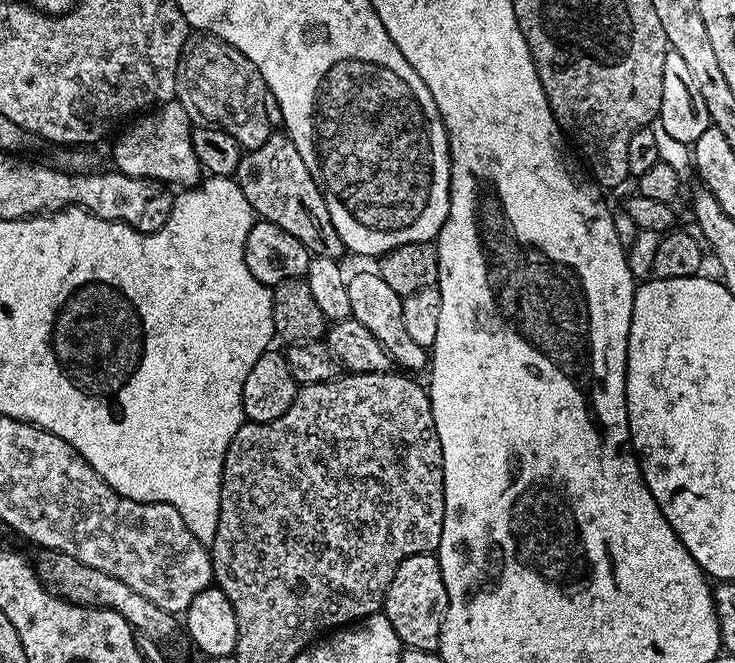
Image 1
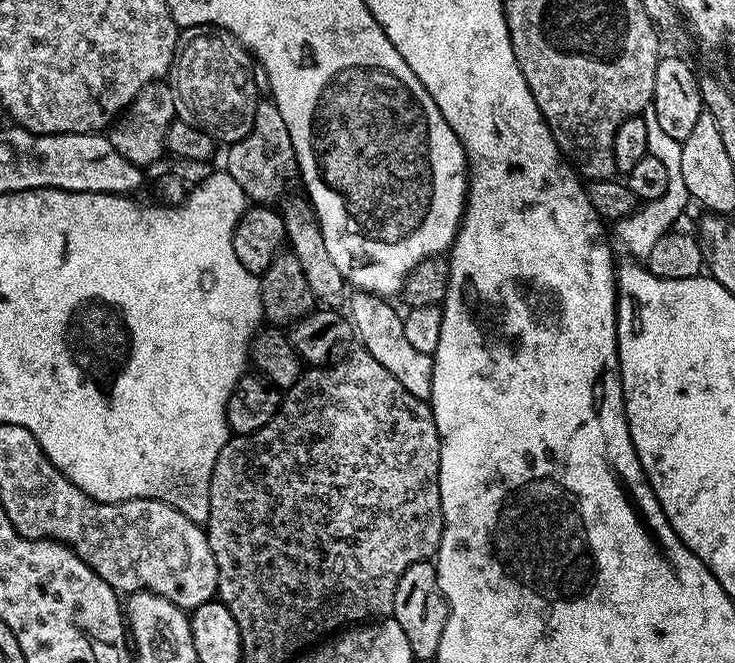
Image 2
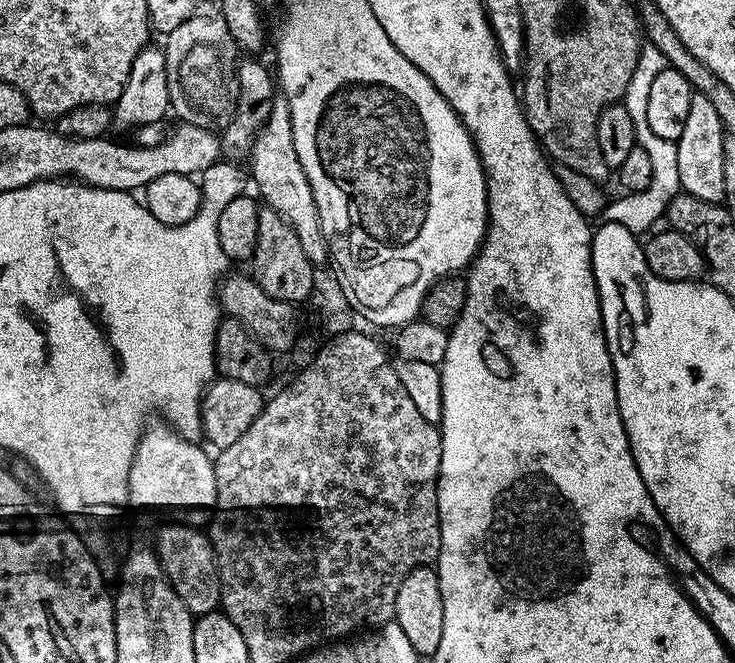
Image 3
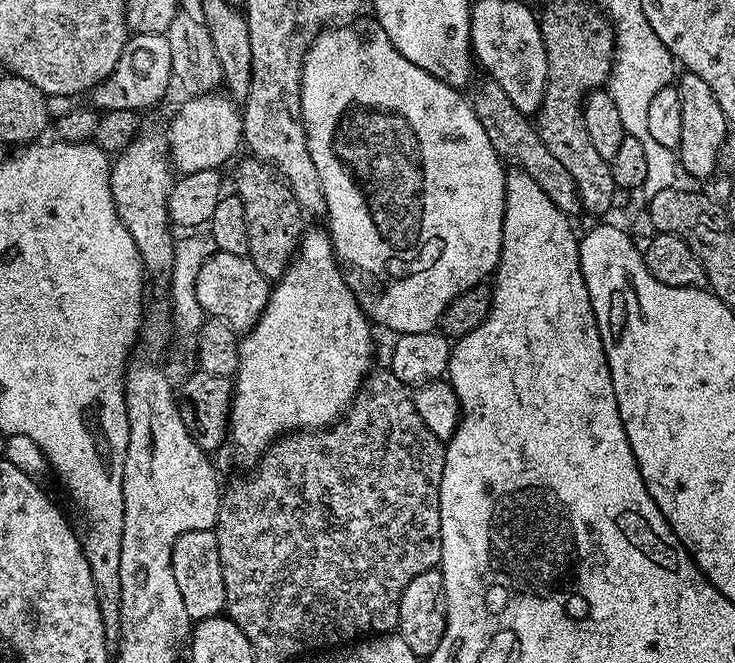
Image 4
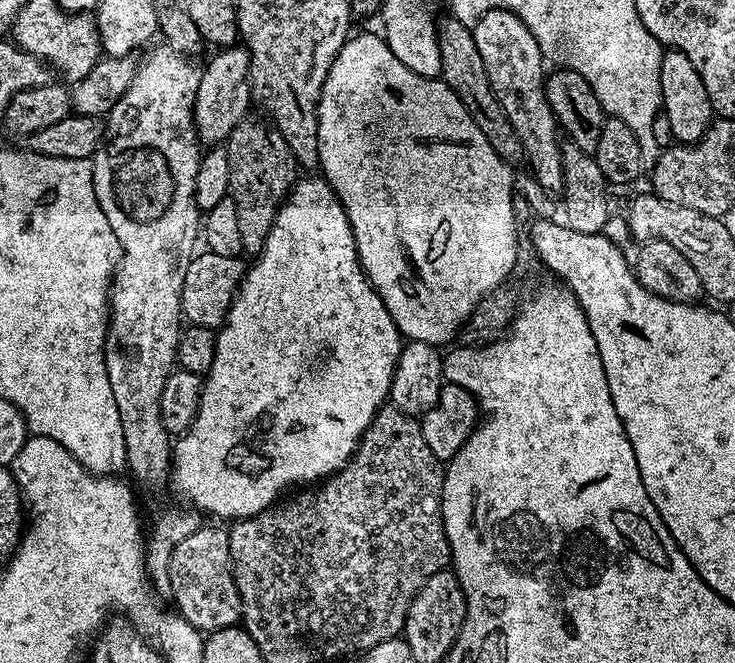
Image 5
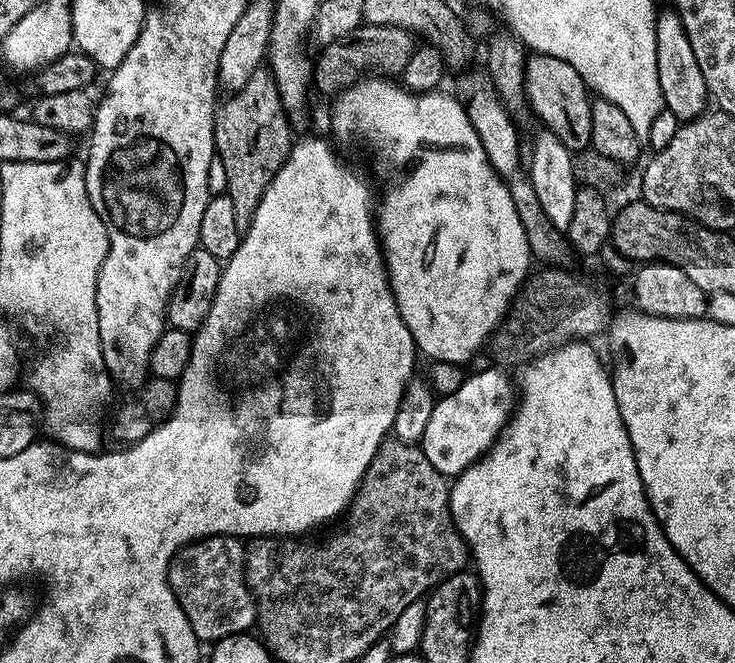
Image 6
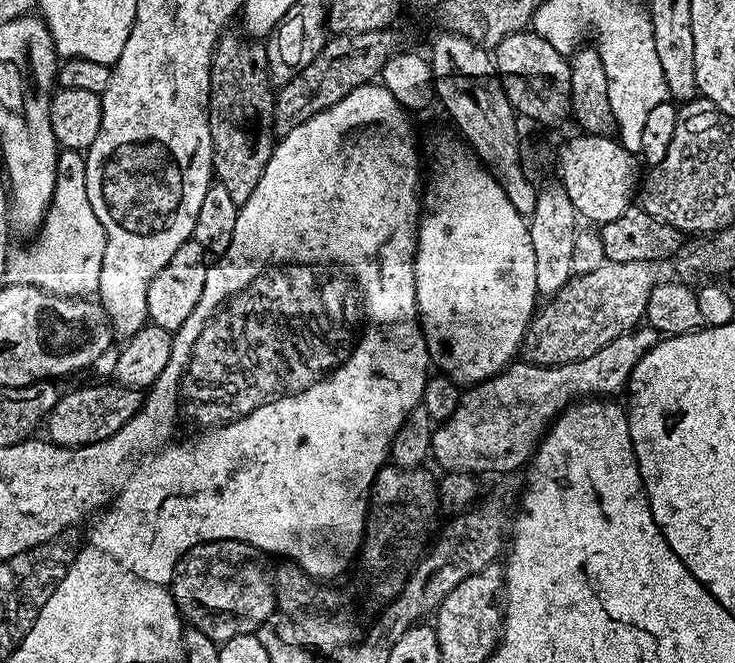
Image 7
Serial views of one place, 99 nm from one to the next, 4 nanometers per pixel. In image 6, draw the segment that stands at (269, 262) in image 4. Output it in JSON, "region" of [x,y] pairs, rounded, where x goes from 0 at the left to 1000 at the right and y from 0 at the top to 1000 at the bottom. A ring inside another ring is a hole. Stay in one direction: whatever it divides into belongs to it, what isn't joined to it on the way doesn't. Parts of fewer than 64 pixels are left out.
{"region":[[[348,107],[335,130],[320,134],[312,145],[316,146],[306,157],[303,152],[294,166],[293,234],[307,250],[307,294],[313,305],[318,305],[324,341],[335,347],[362,281],[367,281],[373,262],[378,262],[386,249],[386,240],[399,220],[400,204],[369,107]]]}

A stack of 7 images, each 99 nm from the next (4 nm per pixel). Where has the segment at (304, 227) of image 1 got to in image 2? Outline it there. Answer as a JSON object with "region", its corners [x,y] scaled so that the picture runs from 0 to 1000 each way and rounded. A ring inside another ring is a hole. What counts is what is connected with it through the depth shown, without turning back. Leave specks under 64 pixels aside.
{"region":[[[359,148],[350,155],[346,190],[335,208],[322,217],[314,219],[310,228],[310,247],[307,258],[324,281],[329,281],[333,296],[339,303],[359,311],[366,305],[376,305],[381,288],[386,284],[386,270],[392,258],[399,258],[403,228],[397,225],[395,196],[389,196],[389,184],[384,184],[384,172],[378,172],[378,160],[369,149]]]}

